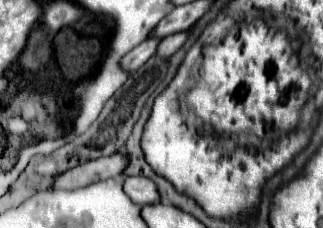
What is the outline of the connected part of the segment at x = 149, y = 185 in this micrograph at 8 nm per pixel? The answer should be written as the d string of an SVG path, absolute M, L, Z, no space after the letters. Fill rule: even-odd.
M130 176L124 180L124 192L130 196L130 200L134 204L154 204L154 202L160 202L160 192L158 192L158 186L144 178L144 176Z

